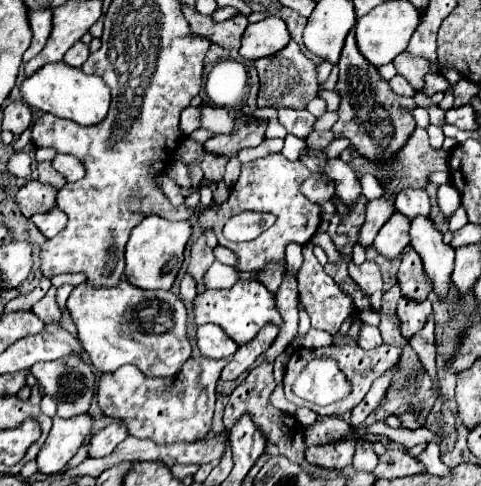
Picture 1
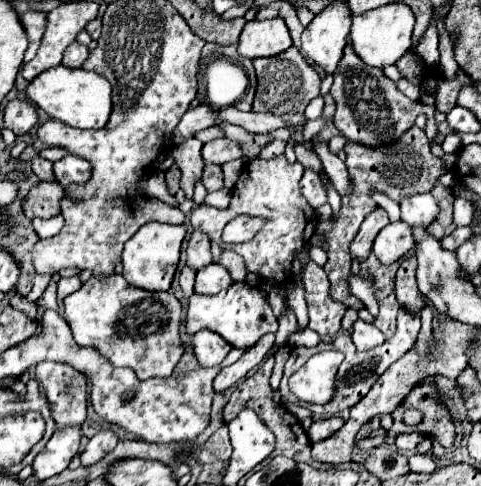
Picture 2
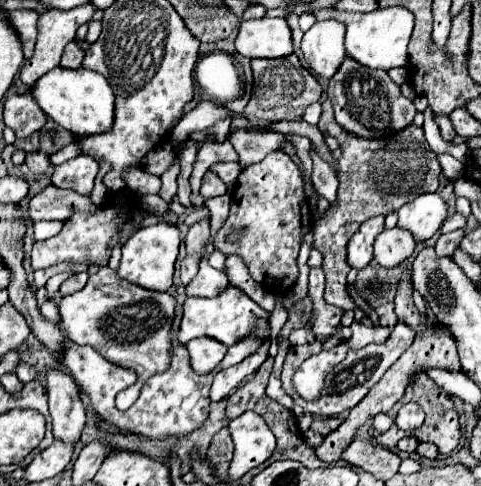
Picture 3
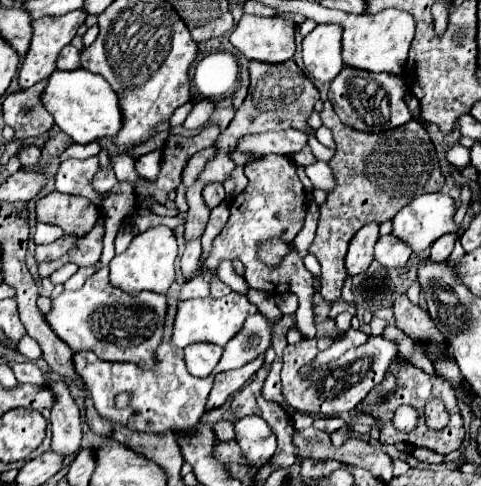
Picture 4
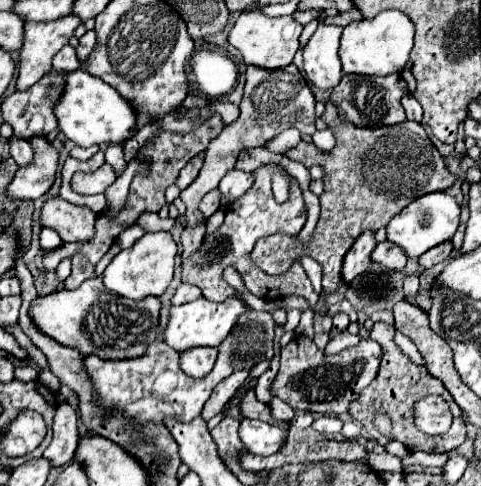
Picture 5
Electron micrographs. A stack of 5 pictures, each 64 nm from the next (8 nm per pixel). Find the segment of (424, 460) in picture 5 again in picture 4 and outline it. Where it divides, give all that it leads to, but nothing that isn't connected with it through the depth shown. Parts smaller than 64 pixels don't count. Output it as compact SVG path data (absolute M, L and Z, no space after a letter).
M414 448L414 452L412 452L418 460L424 460L424 462L430 462L430 464L436 464L436 462L442 462L444 460L444 456L442 454L438 454L438 452L434 452L434 450L430 450L430 448Z

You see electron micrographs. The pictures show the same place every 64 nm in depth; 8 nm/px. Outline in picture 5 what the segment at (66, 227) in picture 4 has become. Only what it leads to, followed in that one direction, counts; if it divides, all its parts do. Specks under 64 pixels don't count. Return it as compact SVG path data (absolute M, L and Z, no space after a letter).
M60 196L44 202L40 224L54 228L64 242L86 242L94 236L96 214L88 206L78 206Z

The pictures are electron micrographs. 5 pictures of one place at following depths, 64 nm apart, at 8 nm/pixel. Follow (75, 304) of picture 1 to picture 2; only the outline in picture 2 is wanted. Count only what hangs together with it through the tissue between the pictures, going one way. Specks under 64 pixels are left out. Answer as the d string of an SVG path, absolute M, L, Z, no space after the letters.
M122 276L106 280L90 278L80 290L64 301L64 318L72 326L74 340L80 346L94 348L112 366L130 366L140 380L152 376L170 376L184 354L180 340L182 304L172 292L148 292L130 286Z

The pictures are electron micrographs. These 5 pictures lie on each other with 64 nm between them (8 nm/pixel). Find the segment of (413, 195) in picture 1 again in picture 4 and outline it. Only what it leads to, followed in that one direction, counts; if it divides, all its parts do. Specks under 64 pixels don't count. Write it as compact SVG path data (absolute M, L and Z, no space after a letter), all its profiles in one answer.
M422 194L394 216L392 234L408 242L414 252L424 252L442 234L458 232L452 222L454 212L454 200L448 194Z

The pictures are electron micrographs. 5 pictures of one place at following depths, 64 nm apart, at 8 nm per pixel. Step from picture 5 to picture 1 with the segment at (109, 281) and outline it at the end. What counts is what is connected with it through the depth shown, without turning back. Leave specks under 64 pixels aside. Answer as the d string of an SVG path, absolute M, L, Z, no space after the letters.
M146 216L130 234L126 244L126 276L138 288L144 290L170 290L184 262L184 250L192 236L192 224L188 220L172 222L162 216Z

